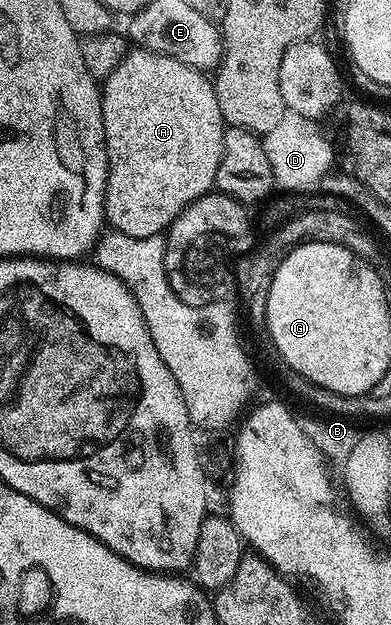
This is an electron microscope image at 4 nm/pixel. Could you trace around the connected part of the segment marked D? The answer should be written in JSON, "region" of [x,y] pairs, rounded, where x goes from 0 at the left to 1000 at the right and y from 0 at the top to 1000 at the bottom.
{"region":[[[734,179],[729,187],[696,203],[670,221],[675,248],[685,254],[685,267],[696,270],[703,298],[716,304],[744,302],[752,309],[783,309],[790,302],[811,304],[824,285],[847,275],[854,258],[854,238],[844,226],[811,206],[806,195],[765,181]]]}

